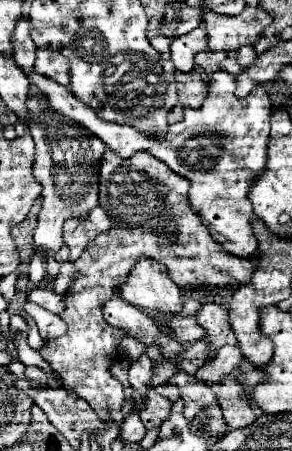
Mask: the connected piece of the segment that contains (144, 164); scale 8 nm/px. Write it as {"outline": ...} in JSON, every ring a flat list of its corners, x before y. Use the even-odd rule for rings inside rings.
{"outline":[[113,151,103,153,103,165,99,167,99,205,109,215,111,229,93,239,87,251,75,261,75,279,65,293,67,307,61,313,69,325,67,333,59,339,45,341,39,351,67,391,83,397,101,419,111,417,117,425,123,421,121,405,125,397,123,385,111,375,109,365,117,355,119,339,125,331,105,323,101,305,117,293,117,287,127,279,139,257,145,255,163,263,171,279,183,289,197,283,223,287,231,281,247,283,251,279,253,259,233,257,213,241,201,217,189,207,187,191,187,179,173,173,163,161,151,157,151,153,139,151,129,159,121,159]]}

